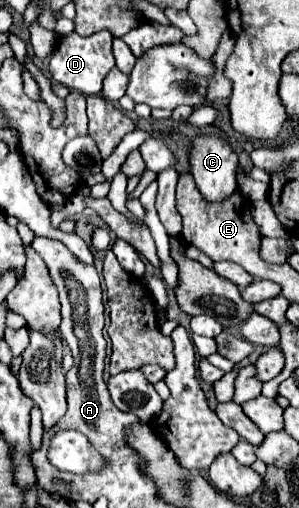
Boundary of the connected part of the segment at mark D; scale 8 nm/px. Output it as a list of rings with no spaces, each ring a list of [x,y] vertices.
[[[76,32],[64,36],[50,56],[48,68],[50,68],[52,80],[64,84],[70,90],[78,90],[82,94],[100,94],[104,76],[114,68],[112,40],[114,38],[110,32],[98,32],[98,34],[92,34],[88,38],[76,36]]]

